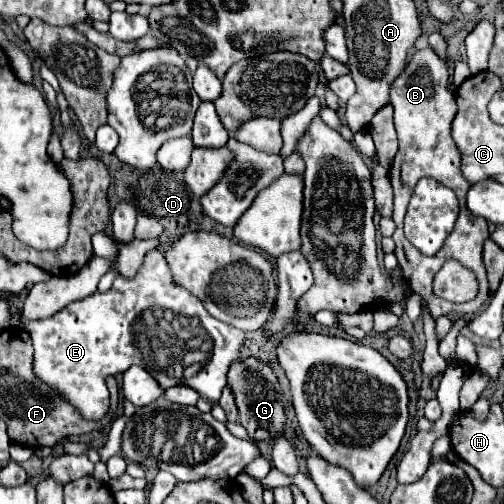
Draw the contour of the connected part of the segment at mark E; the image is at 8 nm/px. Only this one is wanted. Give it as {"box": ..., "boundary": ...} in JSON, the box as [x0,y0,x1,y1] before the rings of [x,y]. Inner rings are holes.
{"box":[25,250,243,420],"boundary":[[[159,250],[147,252],[145,264],[133,280],[117,276],[109,292],[95,292],[83,300],[71,302],[51,318],[27,322],[25,330],[35,346],[35,378],[47,384],[59,398],[75,406],[85,420],[100,420],[108,412],[110,401],[105,380],[109,374],[123,374],[131,368],[131,364],[145,368],[163,390],[173,386],[189,386],[197,390],[201,398],[215,404],[227,384],[227,370],[239,356],[239,348],[243,344],[241,330],[209,316],[199,298],[175,284],[171,270],[167,268],[167,260]]]}

